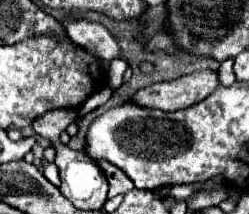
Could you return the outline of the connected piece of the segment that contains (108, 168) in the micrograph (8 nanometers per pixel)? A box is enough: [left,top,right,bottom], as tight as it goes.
[97,160,135,198]

